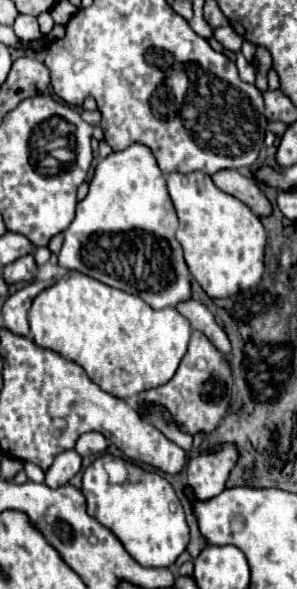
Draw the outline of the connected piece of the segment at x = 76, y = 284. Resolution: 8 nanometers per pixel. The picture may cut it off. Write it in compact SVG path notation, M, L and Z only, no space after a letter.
M67 272L33 300L29 326L37 346L79 364L99 388L117 398L131 398L169 382L191 336L189 320L175 308L153 310L139 296L105 286L81 272Z

